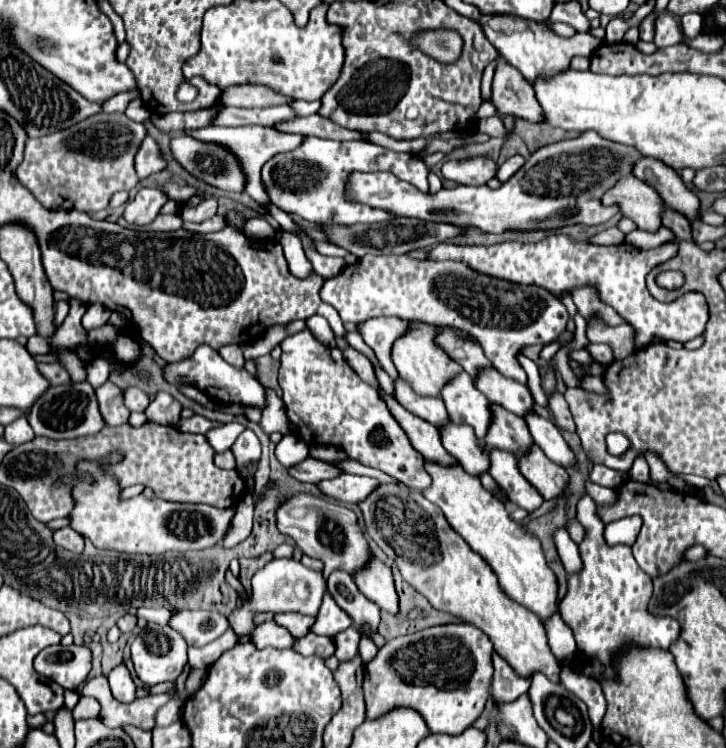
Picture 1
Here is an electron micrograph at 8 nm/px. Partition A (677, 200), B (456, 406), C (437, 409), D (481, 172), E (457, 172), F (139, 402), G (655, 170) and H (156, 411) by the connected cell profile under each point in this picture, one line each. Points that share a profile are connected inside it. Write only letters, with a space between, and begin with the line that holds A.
A G
B
C
D E
F
H

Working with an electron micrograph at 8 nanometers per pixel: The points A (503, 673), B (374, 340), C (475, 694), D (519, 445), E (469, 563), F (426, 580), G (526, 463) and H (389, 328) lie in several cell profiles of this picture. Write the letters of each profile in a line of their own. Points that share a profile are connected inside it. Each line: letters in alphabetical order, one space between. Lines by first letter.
A
B H
C
D
E F
G

